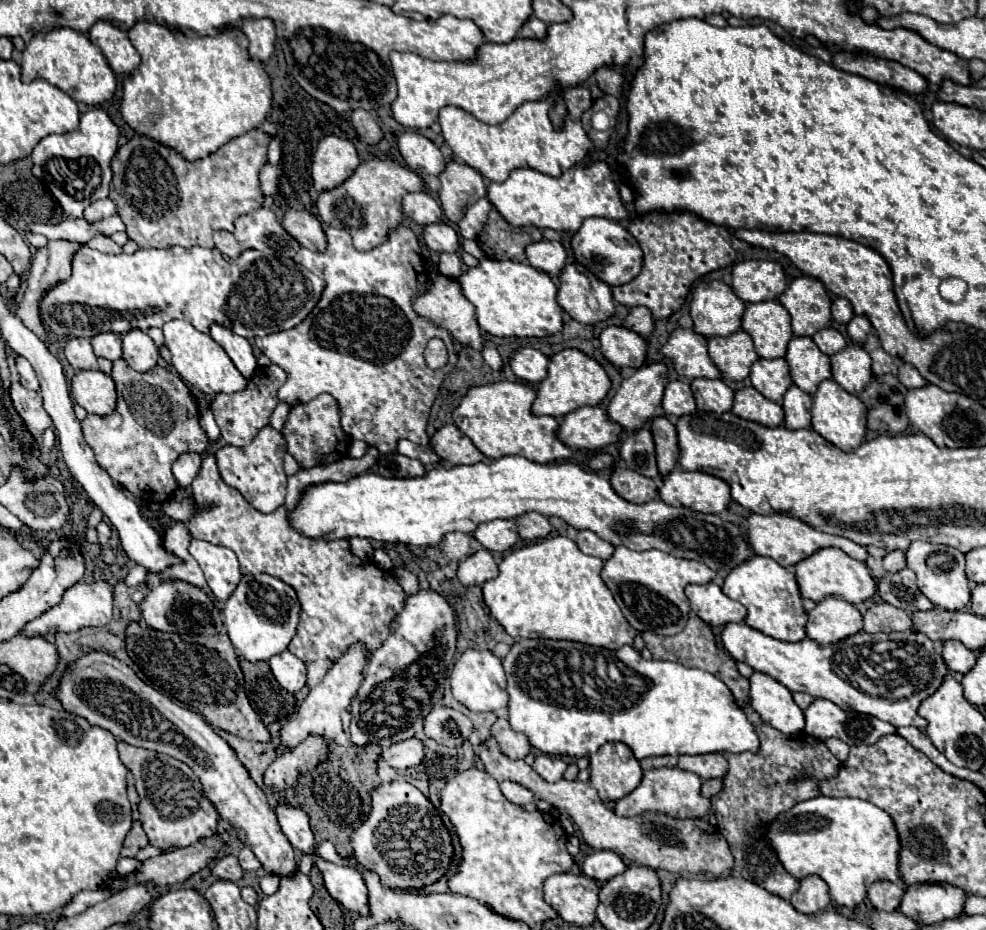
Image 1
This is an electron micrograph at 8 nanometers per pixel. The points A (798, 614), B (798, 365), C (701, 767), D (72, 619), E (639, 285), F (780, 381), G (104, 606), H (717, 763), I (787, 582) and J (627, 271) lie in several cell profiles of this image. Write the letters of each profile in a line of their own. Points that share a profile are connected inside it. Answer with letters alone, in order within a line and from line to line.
A I
B
C H
D G
E
F
J

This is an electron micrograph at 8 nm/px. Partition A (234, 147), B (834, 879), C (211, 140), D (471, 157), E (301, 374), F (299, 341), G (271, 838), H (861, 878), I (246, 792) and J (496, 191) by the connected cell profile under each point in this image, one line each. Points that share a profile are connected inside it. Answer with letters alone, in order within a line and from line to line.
A
B H
C
D
E F
G I
J

